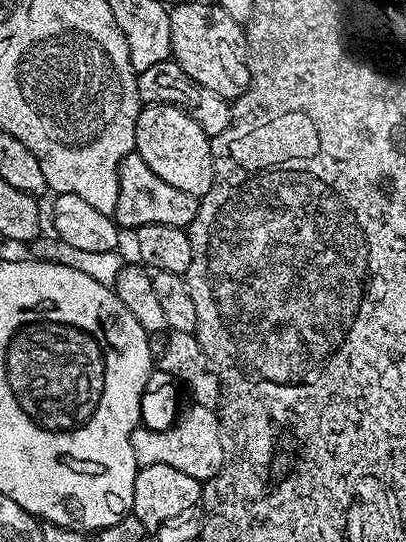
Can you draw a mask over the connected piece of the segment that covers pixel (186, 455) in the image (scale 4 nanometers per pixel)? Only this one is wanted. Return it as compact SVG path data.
M187 405L178 415L177 422L167 430L148 430L139 428L132 432L132 452L136 452L139 467L152 464L168 464L205 484L209 478L215 478L228 458L228 446L222 443L224 422L215 408Z

